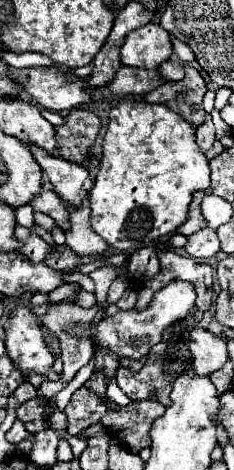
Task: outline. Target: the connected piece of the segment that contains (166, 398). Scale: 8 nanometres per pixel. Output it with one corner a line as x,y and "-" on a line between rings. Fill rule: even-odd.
175,323
173,328
168,328
163,334
163,338
160,343
155,345
150,352
148,352
148,360
146,364
142,366
140,372
132,372
130,368
126,366
120,366
116,370
116,380
118,380
118,386
132,398
132,400
148,400
152,394
154,398
164,404
164,406
170,406
170,392
172,392
172,384
174,384
174,376
170,376
166,370
164,370
164,360
166,360
166,352
168,352
168,338
172,336

